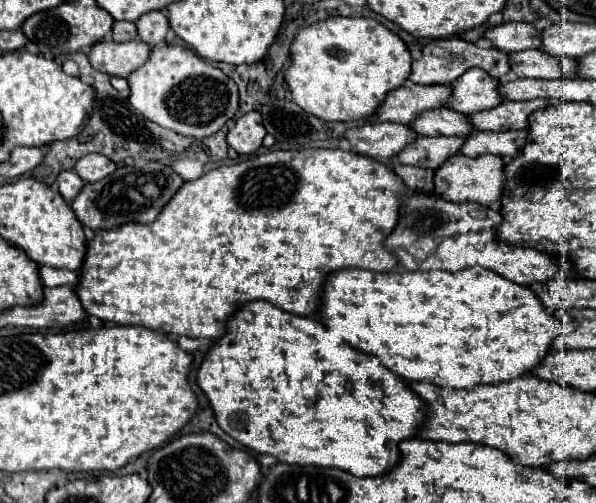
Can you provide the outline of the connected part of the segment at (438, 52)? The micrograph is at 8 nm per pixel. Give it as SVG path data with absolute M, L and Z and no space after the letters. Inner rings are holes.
M455 37L431 41L423 47L421 53L423 53L423 57L413 61L413 71L409 75L409 81L419 83L419 85L449 85L471 67L479 67L479 69L487 71L493 79L501 79L509 73L507 53L503 53L499 49L483 49L483 47L477 47L475 43L455 39Z

